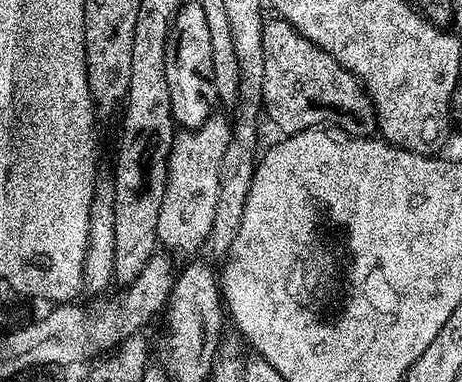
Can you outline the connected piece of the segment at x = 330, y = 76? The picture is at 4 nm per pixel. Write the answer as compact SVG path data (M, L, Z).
M267 21L262 28L262 104L265 117L270 117L286 136L325 127L325 122L343 126L354 136L369 135L366 133L375 129L376 119L374 106L362 83L332 55L296 33L288 23L273 21Z

